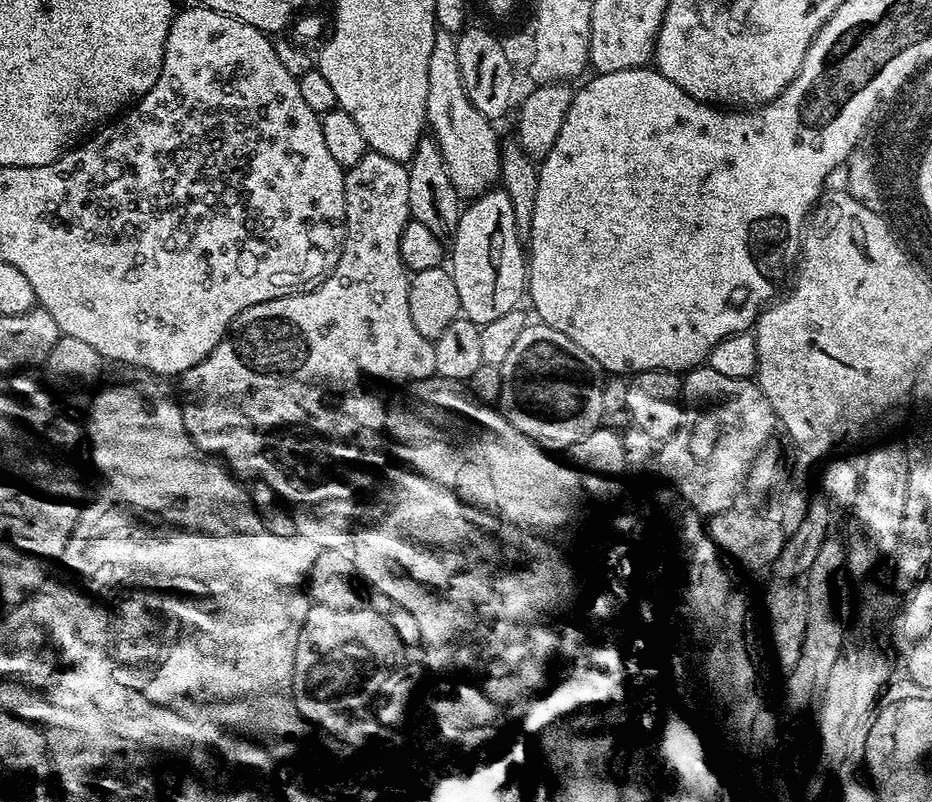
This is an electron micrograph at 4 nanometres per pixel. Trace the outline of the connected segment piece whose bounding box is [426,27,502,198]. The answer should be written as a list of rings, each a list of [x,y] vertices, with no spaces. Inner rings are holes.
[[[437,27],[434,50],[430,50],[428,67],[428,93],[426,94],[427,127],[442,150],[450,182],[462,198],[475,198],[487,192],[500,179],[501,137],[496,137],[493,121],[483,116],[472,105],[462,86],[462,74],[458,70],[458,54],[454,34]]]

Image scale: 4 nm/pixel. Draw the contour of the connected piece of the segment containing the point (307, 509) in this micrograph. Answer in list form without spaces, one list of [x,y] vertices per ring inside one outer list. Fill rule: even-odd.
[[[369,150],[354,167],[345,171],[344,197],[346,198],[344,249],[336,257],[336,264],[332,267],[331,274],[325,276],[314,290],[299,292],[286,298],[274,298],[270,302],[262,302],[258,306],[250,306],[242,310],[242,314],[238,314],[238,318],[232,321],[232,326],[228,329],[228,335],[224,340],[218,342],[218,346],[214,346],[211,354],[202,358],[202,362],[198,362],[198,366],[190,366],[190,370],[186,370],[178,380],[181,390],[184,391],[182,422],[186,426],[186,434],[190,434],[190,438],[202,451],[223,461],[237,477],[252,476],[251,478],[267,482],[290,509],[294,518],[296,535],[305,544],[310,544],[317,550],[345,547],[354,528],[352,519],[356,516],[356,499],[359,498],[360,491],[371,482],[376,467],[383,462],[384,452],[386,456],[384,387],[387,384],[404,386],[409,382],[427,380],[436,376],[434,343],[427,340],[422,334],[418,334],[418,329],[410,318],[410,294],[408,293],[410,273],[400,253],[402,230],[410,219],[408,210],[410,178],[407,167],[401,161],[386,158],[382,154]]]

